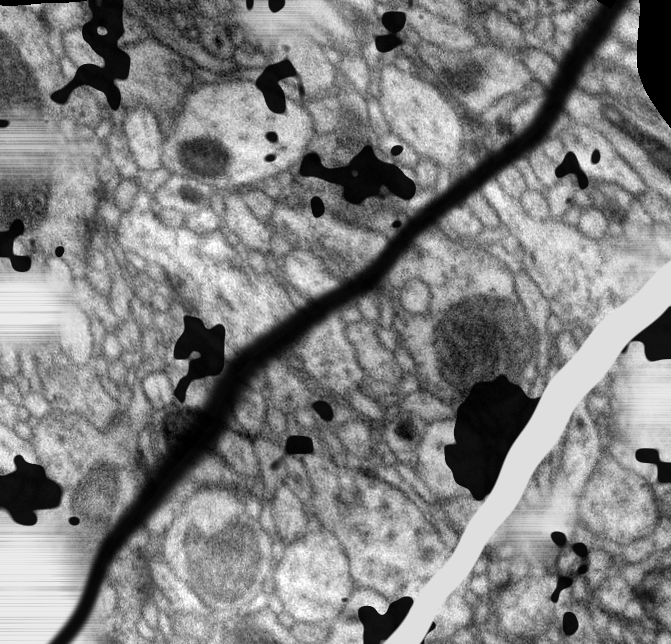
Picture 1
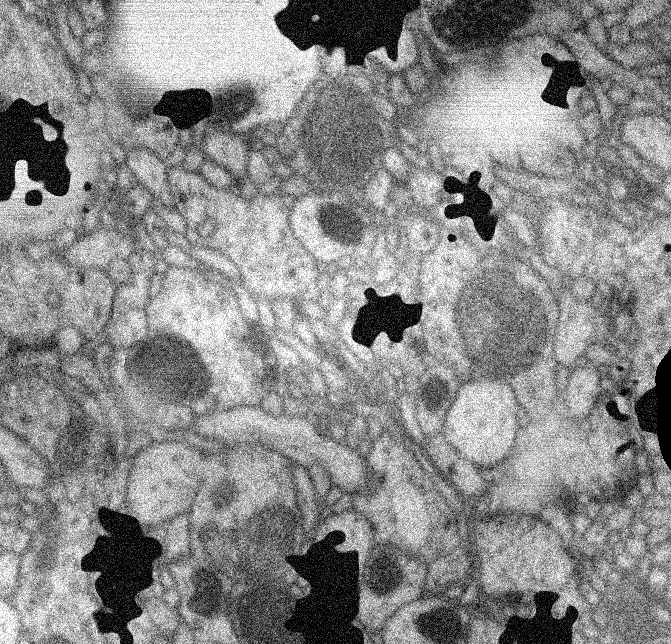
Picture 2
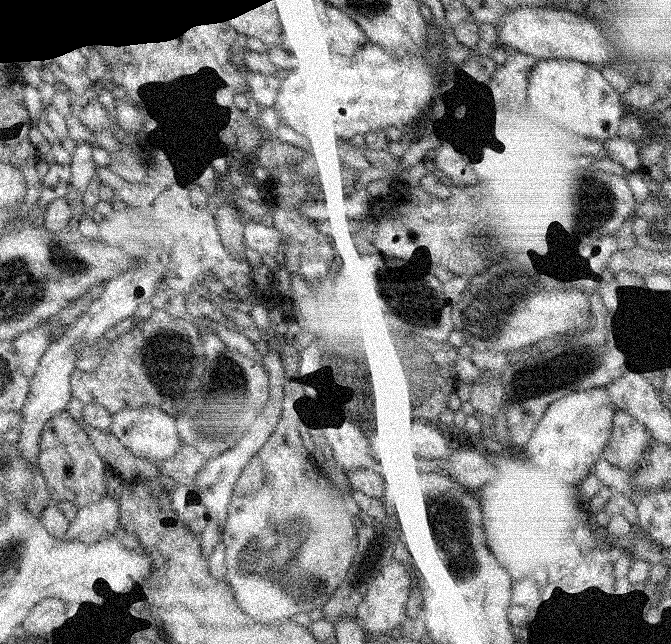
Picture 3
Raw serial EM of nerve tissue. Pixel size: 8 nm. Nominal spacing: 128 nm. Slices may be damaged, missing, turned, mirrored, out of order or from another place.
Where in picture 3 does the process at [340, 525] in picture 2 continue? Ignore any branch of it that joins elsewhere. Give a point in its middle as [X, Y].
[383, 609]

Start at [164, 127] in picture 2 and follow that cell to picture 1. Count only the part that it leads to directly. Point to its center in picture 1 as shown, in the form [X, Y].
[150, 76]

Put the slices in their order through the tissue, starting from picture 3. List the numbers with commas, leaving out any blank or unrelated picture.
3, 2, 1

